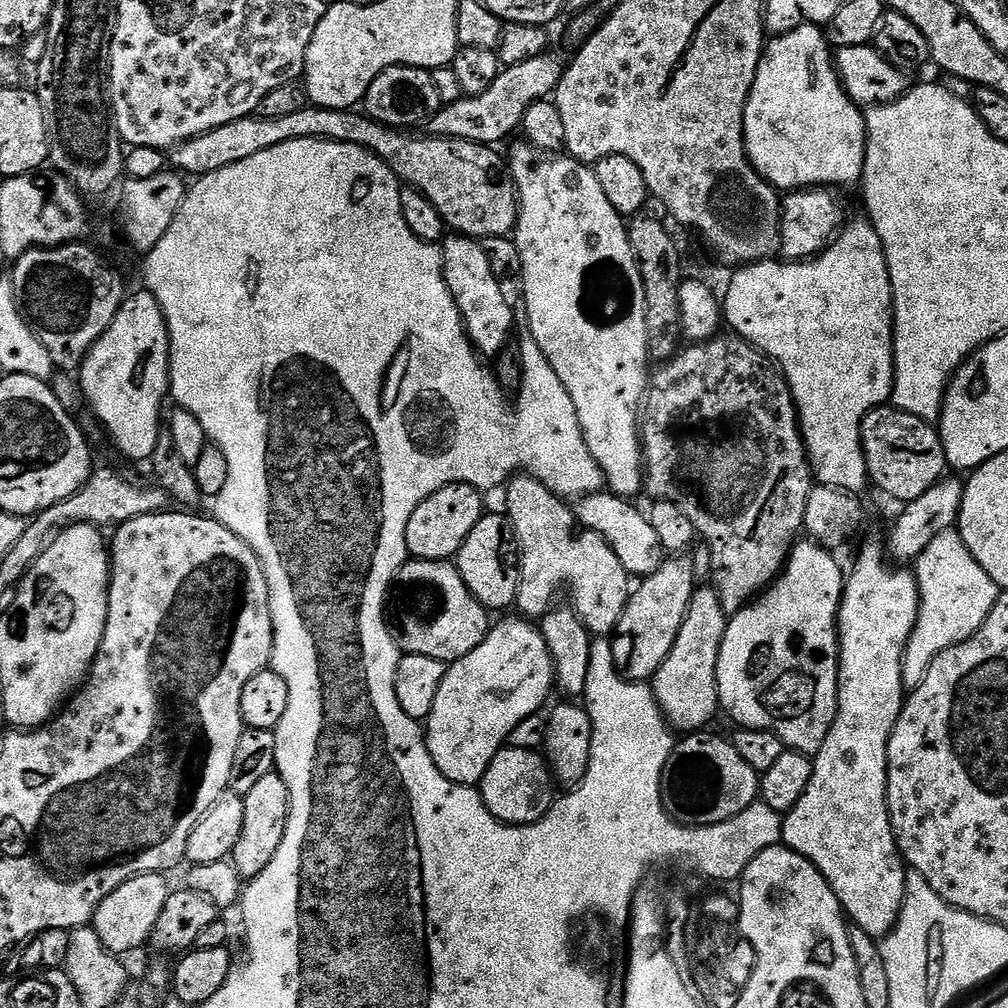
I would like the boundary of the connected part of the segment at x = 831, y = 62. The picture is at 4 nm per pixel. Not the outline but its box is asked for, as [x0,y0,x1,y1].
[744,23,867,190]

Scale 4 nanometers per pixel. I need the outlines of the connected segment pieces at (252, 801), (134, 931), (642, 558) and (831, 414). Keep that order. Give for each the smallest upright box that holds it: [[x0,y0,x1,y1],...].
[[230,770,290,882],[90,872,170,954],[575,490,666,578],[722,218,894,494]]

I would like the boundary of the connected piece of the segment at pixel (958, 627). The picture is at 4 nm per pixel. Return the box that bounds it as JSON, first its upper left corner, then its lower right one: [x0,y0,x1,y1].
[904,530,1002,690]

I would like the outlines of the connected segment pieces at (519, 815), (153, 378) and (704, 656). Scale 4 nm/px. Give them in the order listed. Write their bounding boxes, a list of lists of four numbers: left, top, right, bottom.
[[478,746,554,824],[78,290,170,461],[650,586,729,734]]

